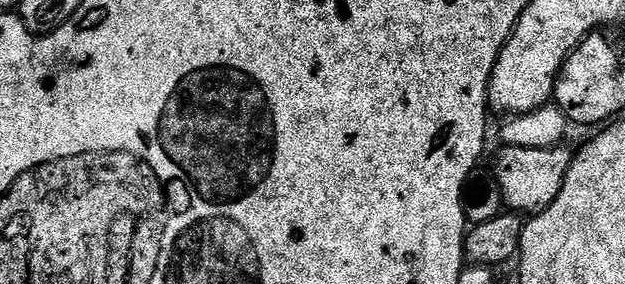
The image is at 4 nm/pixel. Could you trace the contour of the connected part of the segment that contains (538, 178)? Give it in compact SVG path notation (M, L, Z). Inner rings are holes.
M566 144L556 145L554 149L534 149L533 147L513 147L512 145L503 145L500 148L499 158L495 161L493 172L501 187L503 204L510 212L516 215L528 215L527 213L538 215L551 206L553 199L557 199L557 195L565 183L565 175L573 160L572 150L569 151L567 148Z

